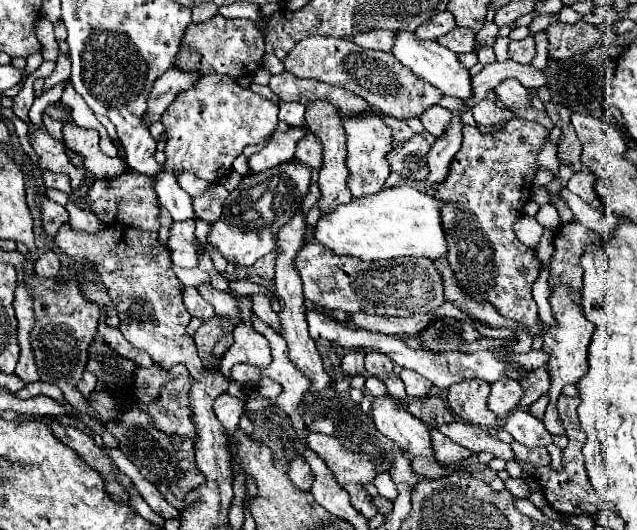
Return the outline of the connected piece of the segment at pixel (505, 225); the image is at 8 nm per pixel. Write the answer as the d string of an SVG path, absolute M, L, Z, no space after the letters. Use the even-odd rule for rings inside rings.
M512 118L504 124L502 130L492 134L482 134L478 128L464 126L462 128L464 140L462 148L456 152L456 156L450 162L448 176L432 190L426 190L436 200L442 202L440 206L440 220L448 242L448 262L452 272L456 272L456 278L472 296L480 296L480 300L488 300L502 316L522 322L524 326L532 326L538 322L538 308L532 298L532 284L538 278L542 264L536 256L536 250L524 246L514 236L514 222L524 212L524 202L530 202L532 196L532 178L538 172L538 160L536 154L542 146L542 142L548 138L550 130L536 122Z

